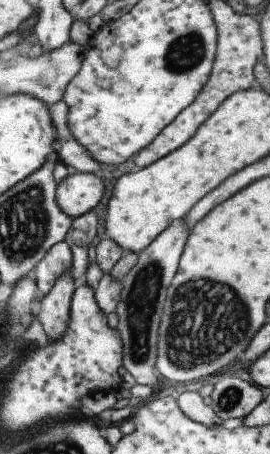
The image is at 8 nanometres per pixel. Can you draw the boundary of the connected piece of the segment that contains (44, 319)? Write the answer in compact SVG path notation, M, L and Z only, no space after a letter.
M71 270L57 279L53 290L44 295L37 317L49 342L66 335L72 319L72 298L76 288Z

